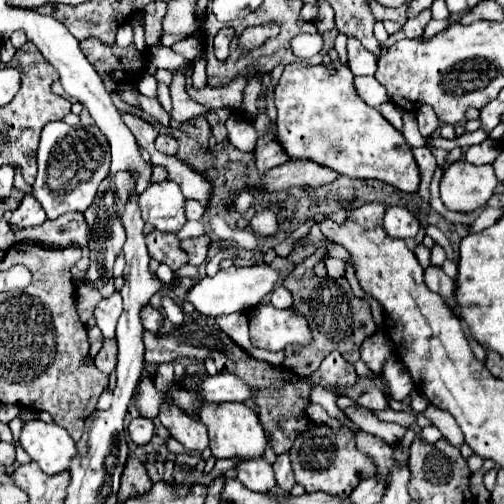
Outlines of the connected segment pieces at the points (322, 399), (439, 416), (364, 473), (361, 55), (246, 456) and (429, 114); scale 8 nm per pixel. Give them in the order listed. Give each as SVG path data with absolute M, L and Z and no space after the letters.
M313 386L310 400L313 403L320 404L328 413L330 417L339 418L342 424L345 424L351 430L359 429L358 426L349 420L345 414L339 410L336 405L337 397L328 390L321 388L321 386Z
M429 404L423 413L428 413L428 419L431 421L431 424L441 430L443 438L451 446L455 446L455 448L463 446L463 434L459 432L459 426L455 424L455 420L451 418L449 412L443 412L441 408L435 408L435 406Z
M321 426L309 430L299 436L299 440L295 440L289 456L295 482L299 482L305 492L325 492L331 496L347 498L361 480L375 476L375 466L355 448L355 442L351 440L351 432L347 432L347 428L331 430L329 426Z
M347 38L347 52L349 52L349 66L353 74L373 74L377 68L377 58L367 52L357 38Z
M227 402L219 408L201 408L199 420L209 430L209 448L215 458L237 458L237 460L259 460L267 448L263 426L255 412L241 402Z
M421 106L421 108L419 108L419 132L421 132L423 136L431 136L437 128L439 128L439 120L437 120L433 108Z

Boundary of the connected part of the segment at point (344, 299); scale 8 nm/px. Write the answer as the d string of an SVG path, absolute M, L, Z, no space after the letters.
M318 245L315 254L305 258L301 264L297 264L291 270L291 274L287 274L287 278L281 282L287 290L291 290L295 310L307 316L307 322L313 334L313 344L285 348L285 354L287 354L285 366L295 370L299 376L311 376L333 350L339 350L343 360L355 364L361 358L359 348L363 340L375 332L375 322L371 318L369 302L353 294L347 278L317 278L313 274L313 266L326 258L325 245Z

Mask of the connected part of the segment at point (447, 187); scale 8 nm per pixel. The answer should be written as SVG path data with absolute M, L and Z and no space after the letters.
M457 160L445 166L439 182L443 204L455 212L473 212L485 206L495 186L497 176L491 164L475 166L467 160Z

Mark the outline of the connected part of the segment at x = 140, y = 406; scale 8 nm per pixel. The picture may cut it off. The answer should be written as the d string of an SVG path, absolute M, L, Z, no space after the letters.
M149 378L141 379L136 391L136 407L141 416L153 420L159 414L159 406L165 402L165 394L157 390Z

